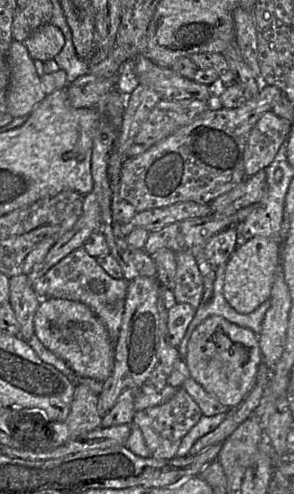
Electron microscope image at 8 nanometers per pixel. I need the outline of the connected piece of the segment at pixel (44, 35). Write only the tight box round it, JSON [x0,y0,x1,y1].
[24,24,65,61]

